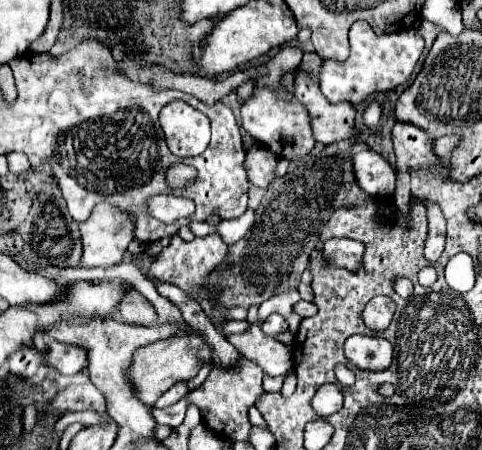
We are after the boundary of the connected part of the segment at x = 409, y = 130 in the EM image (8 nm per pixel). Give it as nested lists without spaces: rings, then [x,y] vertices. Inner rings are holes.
[[[396,123],[392,129],[392,143],[396,153],[398,173],[410,173],[416,167],[434,169],[440,161],[432,155],[432,139],[412,125]]]

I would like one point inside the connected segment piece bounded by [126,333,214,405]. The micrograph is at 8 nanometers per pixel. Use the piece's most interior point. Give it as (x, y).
(155, 368)

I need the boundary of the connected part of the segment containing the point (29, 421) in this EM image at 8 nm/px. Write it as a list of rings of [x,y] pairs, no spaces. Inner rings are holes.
[[[28,403],[26,405],[26,413],[24,413],[24,421],[26,421],[26,431],[28,429],[34,429],[38,425],[38,419],[40,419],[40,411],[34,403]]]

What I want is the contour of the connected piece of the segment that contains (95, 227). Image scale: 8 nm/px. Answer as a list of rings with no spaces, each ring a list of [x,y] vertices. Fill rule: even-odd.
[[[98,203],[94,207],[94,213],[90,215],[90,219],[80,225],[82,249],[84,249],[82,259],[80,259],[80,267],[110,267],[110,265],[120,263],[126,247],[134,239],[132,233],[134,233],[134,221],[130,215],[120,213],[112,205]]]

